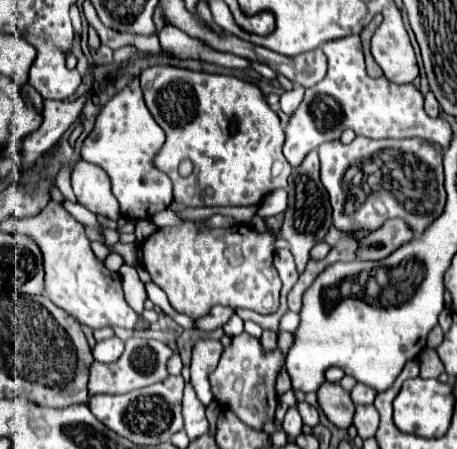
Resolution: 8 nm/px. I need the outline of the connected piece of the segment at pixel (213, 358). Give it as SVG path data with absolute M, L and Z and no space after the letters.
M201 338L193 346L193 360L191 360L191 386L197 394L197 398L203 402L203 406L211 404L211 390L207 374L215 370L219 358L221 358L223 346L215 338Z

